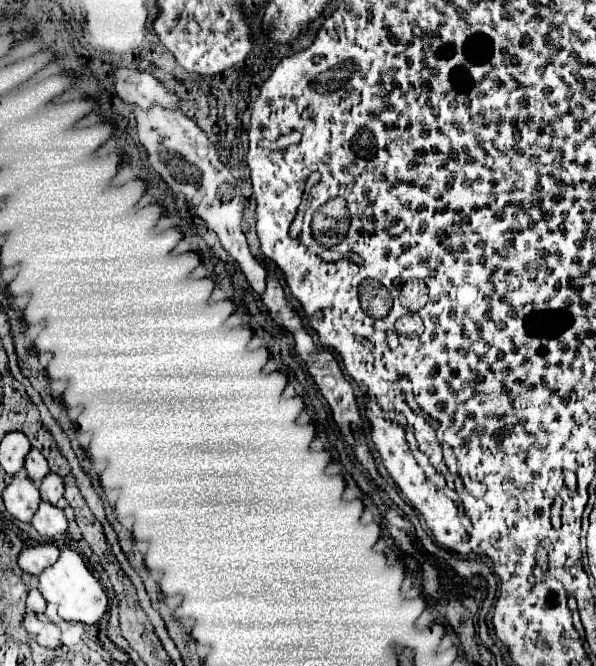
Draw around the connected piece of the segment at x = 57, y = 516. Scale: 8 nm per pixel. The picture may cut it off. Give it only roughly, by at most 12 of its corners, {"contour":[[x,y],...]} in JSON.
{"contour":[[41,501],[31,525],[43,537],[67,531],[65,513]]}

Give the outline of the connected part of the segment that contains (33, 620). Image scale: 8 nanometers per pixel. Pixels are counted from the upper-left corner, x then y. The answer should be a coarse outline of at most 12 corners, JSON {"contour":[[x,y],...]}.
{"contour":[[35,613],[23,617],[23,629],[43,647],[59,647],[61,631],[39,621]]}

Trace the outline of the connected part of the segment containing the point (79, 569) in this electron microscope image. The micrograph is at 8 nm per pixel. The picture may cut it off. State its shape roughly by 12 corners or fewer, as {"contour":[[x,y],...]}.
{"contour":[[61,549],[39,573],[39,591],[65,621],[93,625],[103,587],[81,555]]}

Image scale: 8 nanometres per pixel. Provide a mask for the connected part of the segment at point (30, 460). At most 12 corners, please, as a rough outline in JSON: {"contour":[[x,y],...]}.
{"contour":[[39,449],[25,459],[27,475],[41,481],[49,473],[47,459]]}

